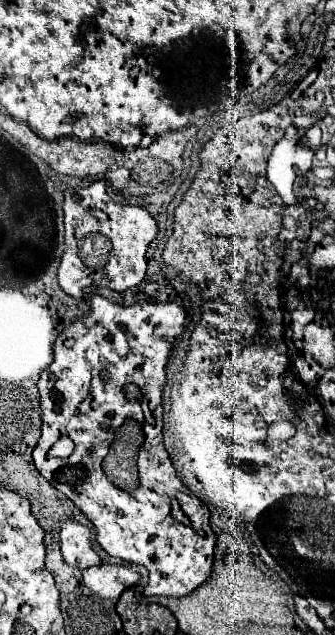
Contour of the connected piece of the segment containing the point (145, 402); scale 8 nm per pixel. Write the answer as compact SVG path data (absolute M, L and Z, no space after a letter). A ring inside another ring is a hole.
M93 294L91 312L83 320L77 320L63 330L63 334L57 340L57 346L53 348L55 360L41 374L39 380L43 426L39 444L33 450L35 466L95 524L97 542L109 556L141 564L149 570L149 582L145 588L147 596L173 596L173 598L185 596L193 592L197 586L201 586L201 582L205 582L205 578L209 578L209 572L213 570L215 532L209 524L209 508L191 490L183 486L183 482L175 472L173 462L169 460L161 436L163 388L167 384L165 364L169 360L175 338L183 332L183 322L185 310L181 302L165 302L165 304L139 302L133 306L117 306L105 300L103 296ZM85 398L91 398L91 412L87 414L79 410ZM127 420L137 422L143 430L143 444L139 446L137 452L139 488L133 492L107 486L107 478L101 470L103 458L109 454L111 446L117 440L117 430ZM61 436L69 436L75 442L75 450L67 458L53 458L49 456L49 450ZM169 498L175 498L181 510L185 510L185 520L177 520L171 516Z

